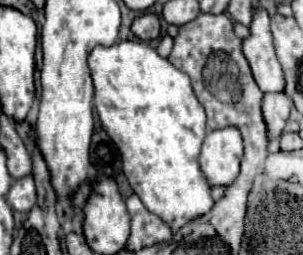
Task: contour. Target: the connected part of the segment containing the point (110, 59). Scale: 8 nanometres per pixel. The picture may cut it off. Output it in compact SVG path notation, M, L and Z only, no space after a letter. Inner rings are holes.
M143 41L95 47L89 53L89 69L95 83L97 115L117 145L123 173L143 205L175 231L205 215L215 203L211 185L199 167L205 109L197 101L189 77Z

